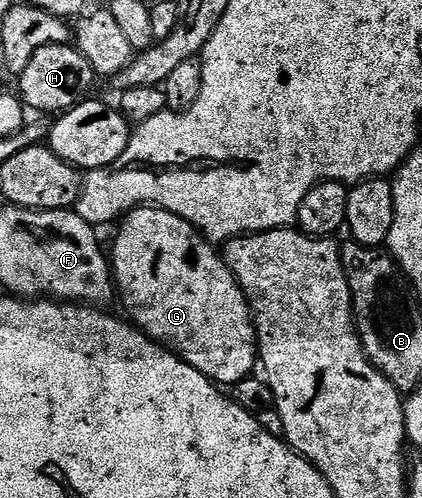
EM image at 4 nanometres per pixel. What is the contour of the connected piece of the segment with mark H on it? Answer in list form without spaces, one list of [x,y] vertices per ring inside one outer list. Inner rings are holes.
[[[71,43],[42,46],[42,50],[34,53],[26,70],[18,73],[20,88],[18,95],[24,102],[25,109],[36,112],[52,112],[63,114],[83,100],[93,95],[92,87],[98,83],[98,77],[90,62]]]

